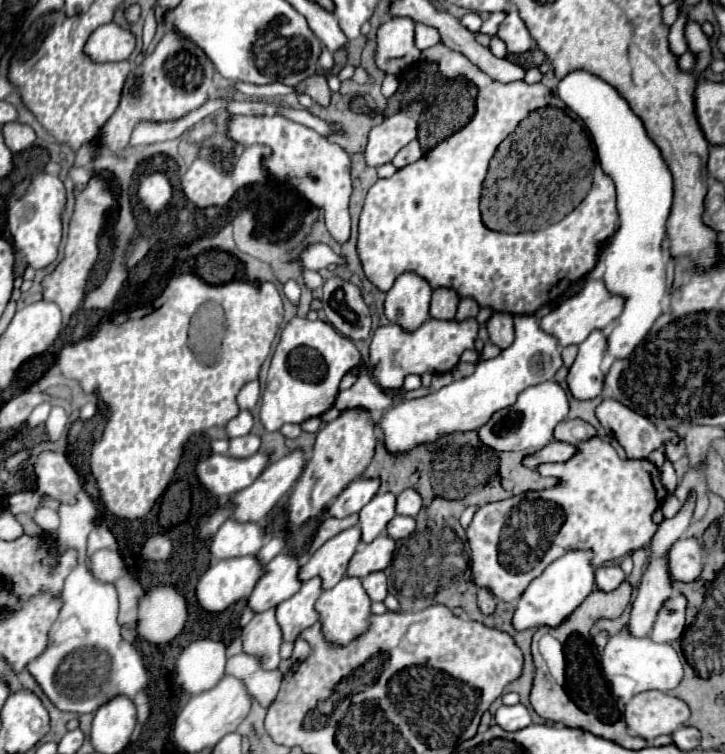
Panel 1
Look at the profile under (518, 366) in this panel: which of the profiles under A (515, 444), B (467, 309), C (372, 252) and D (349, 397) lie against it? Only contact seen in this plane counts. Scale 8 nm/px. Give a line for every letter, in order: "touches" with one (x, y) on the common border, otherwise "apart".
A: touches (516, 400)
B: apart
C: touches (524, 314)
D: touches (385, 409)

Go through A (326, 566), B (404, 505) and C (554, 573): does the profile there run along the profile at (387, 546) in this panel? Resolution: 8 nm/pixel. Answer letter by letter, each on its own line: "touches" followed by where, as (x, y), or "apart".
A: touches (350, 559)
B: apart
C: apart

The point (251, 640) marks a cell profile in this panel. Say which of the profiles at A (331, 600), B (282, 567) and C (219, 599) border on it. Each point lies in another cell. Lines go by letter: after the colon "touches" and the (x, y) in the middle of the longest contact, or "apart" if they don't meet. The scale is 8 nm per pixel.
A: apart
B: touches (265, 609)
C: apart

